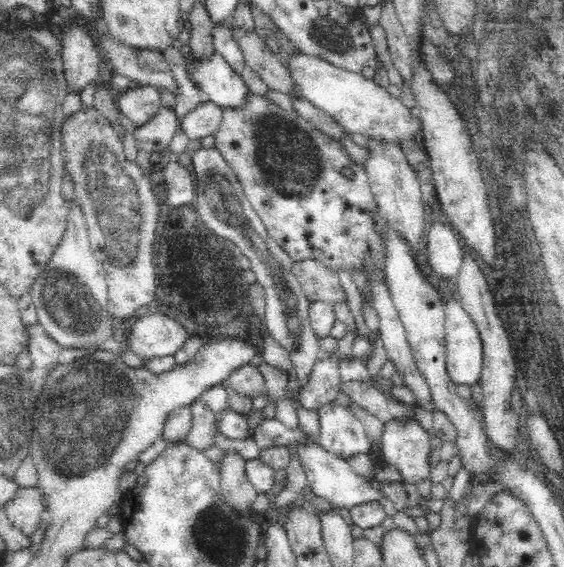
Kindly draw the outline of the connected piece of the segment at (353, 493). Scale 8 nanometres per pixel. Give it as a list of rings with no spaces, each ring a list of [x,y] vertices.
[[[298,443],[298,448],[298,455],[300,455],[300,462],[305,472],[305,480],[307,481],[306,486],[310,488],[310,492],[314,496],[330,502],[337,511],[349,509],[359,504],[378,501],[384,507],[388,518],[394,516],[395,510],[392,503],[382,496],[382,493],[372,485],[368,478],[356,474],[347,459],[326,452],[316,443],[310,444],[310,446],[301,446]]]

